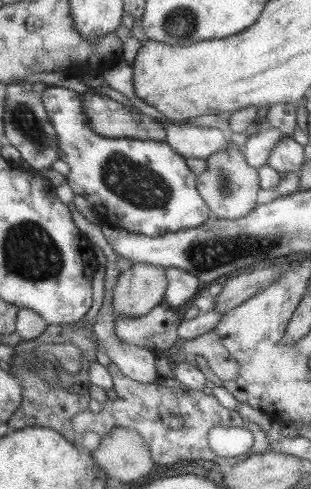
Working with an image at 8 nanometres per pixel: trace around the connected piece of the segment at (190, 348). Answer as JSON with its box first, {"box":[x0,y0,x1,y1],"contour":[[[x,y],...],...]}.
{"box":[179,332,238,381],"contour":[[[207,332],[192,340],[184,340],[179,348],[180,357],[203,356],[214,376],[223,381],[233,381],[238,376],[238,364],[229,356],[215,332]]]}

